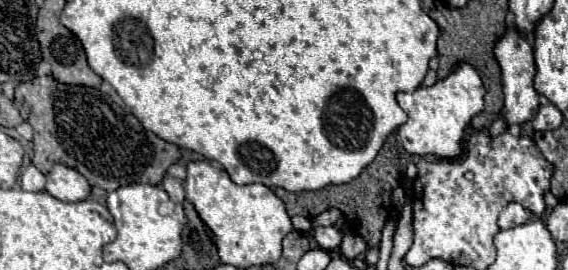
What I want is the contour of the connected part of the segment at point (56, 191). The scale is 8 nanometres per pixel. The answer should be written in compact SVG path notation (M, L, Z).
M57 163L47 173L47 193L61 201L83 201L89 197L91 187L81 173Z

